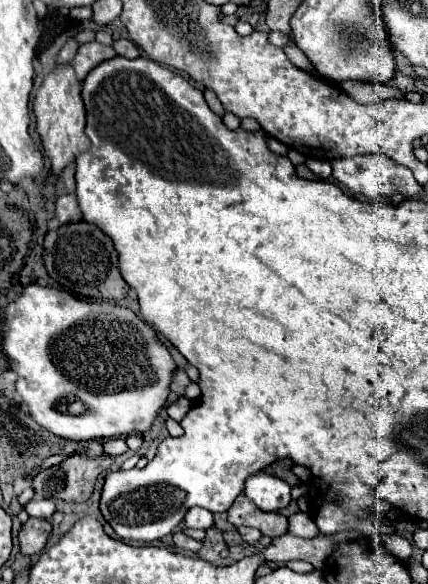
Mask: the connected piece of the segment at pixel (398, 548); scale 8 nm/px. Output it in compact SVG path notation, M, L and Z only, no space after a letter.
M392 533L392 535L382 535L380 539L384 541L386 549L388 549L392 555L396 555L400 561L408 561L408 559L412 557L412 543L410 543L408 539L404 539L404 537L396 535L396 533Z

